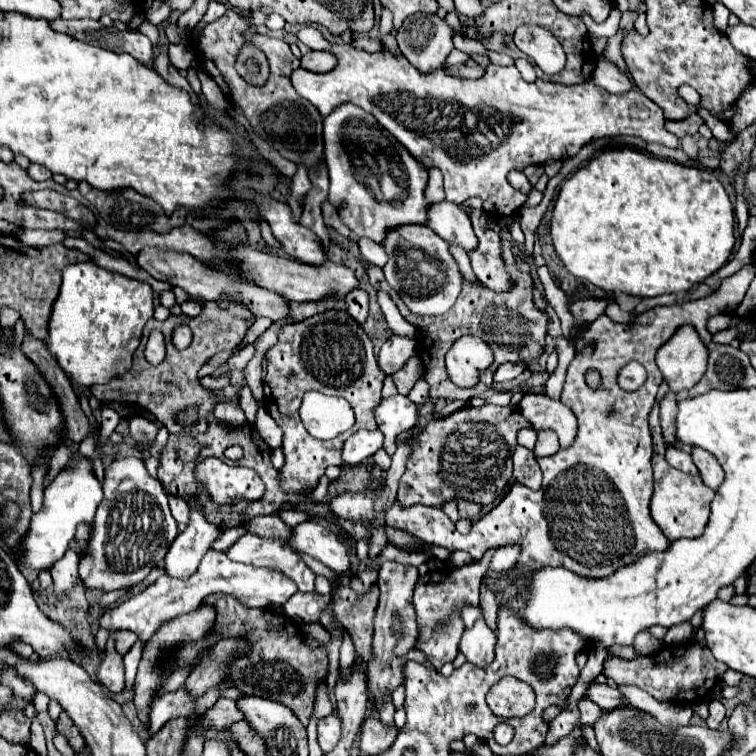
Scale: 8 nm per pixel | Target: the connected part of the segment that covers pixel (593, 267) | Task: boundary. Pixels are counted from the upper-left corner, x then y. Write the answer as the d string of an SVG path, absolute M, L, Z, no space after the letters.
M606 150L600 156L592 158L588 164L584 164L580 170L576 170L570 178L566 178L560 186L558 192L558 200L554 204L554 212L552 212L552 226L550 226L550 236L554 242L554 248L560 256L560 260L564 262L564 266L578 278L584 278L588 282L592 282L594 286L606 290L606 292L626 292L632 296L640 296L640 298L654 298L660 294L676 294L676 292L688 292L694 284L704 282L708 276L712 276L716 270L720 270L734 248L734 208L732 202L722 186L722 182L708 170L698 170L692 166L682 166L670 160L660 160L660 158L652 158L646 156L642 152L636 150Z

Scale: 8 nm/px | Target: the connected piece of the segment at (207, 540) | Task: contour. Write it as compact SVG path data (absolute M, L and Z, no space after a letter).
M188 500L190 522L182 534L176 536L166 554L166 574L172 578L188 578L196 572L200 558L208 552L212 542L220 536L220 530L206 522L202 504Z

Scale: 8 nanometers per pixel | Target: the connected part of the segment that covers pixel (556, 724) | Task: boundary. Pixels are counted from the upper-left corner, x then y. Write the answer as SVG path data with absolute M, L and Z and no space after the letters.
M576 703L571 704L565 711L561 712L555 719L549 723L547 739L545 745L551 746L560 738L567 736L574 730L580 713Z

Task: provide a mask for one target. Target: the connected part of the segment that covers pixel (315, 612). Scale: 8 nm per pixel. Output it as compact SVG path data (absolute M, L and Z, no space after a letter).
M298 592L284 604L284 614L290 618L300 618L304 624L318 620L318 616L326 610L326 604L330 604L330 596L322 594L304 594Z

